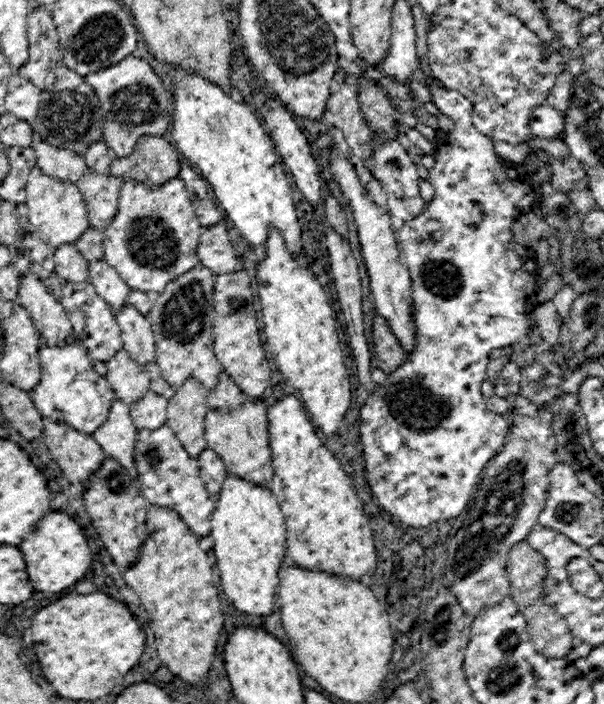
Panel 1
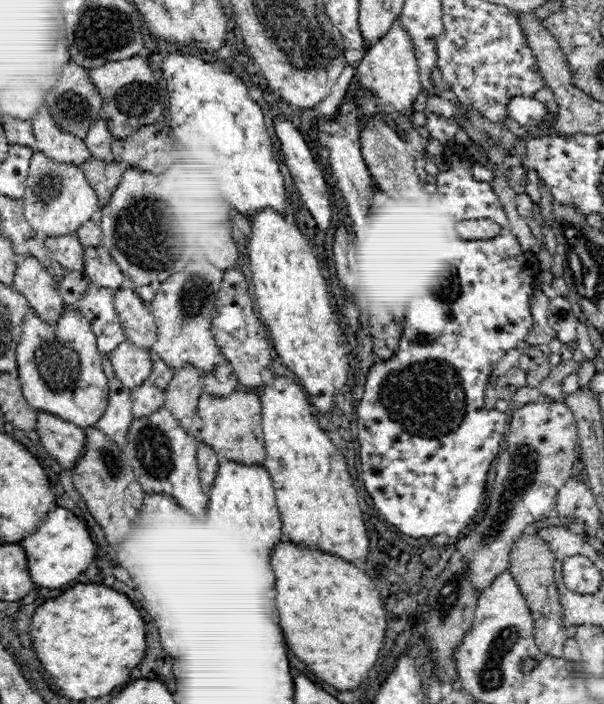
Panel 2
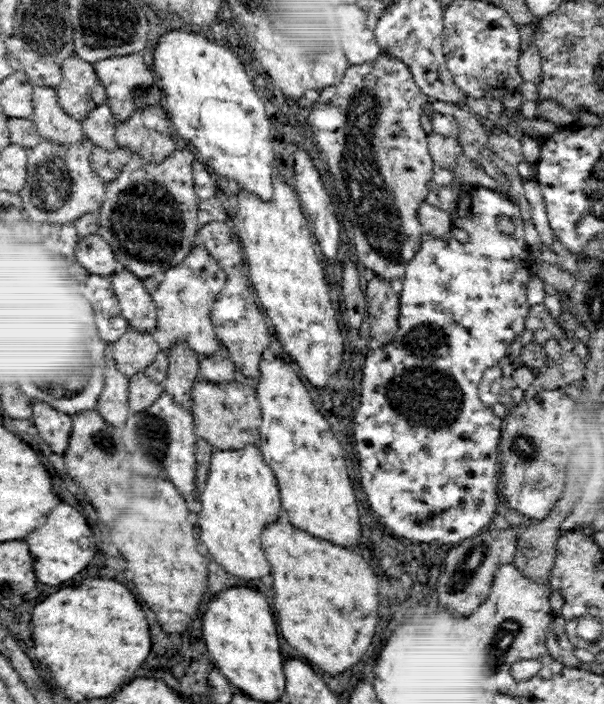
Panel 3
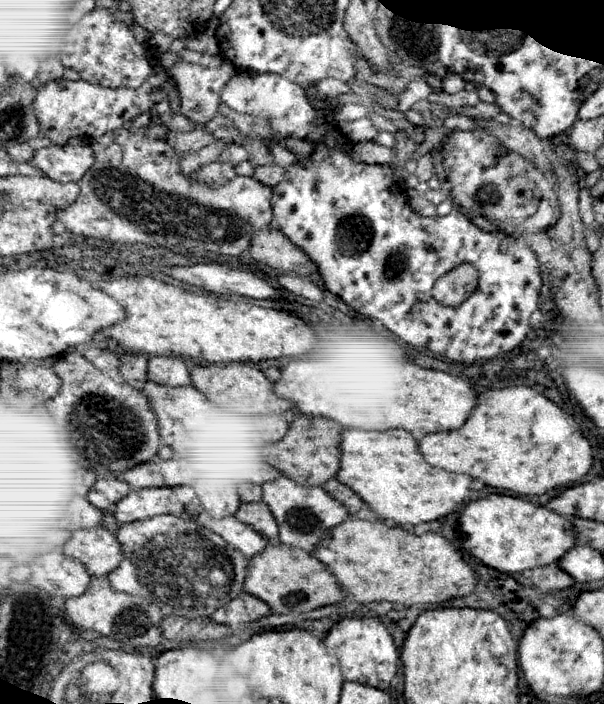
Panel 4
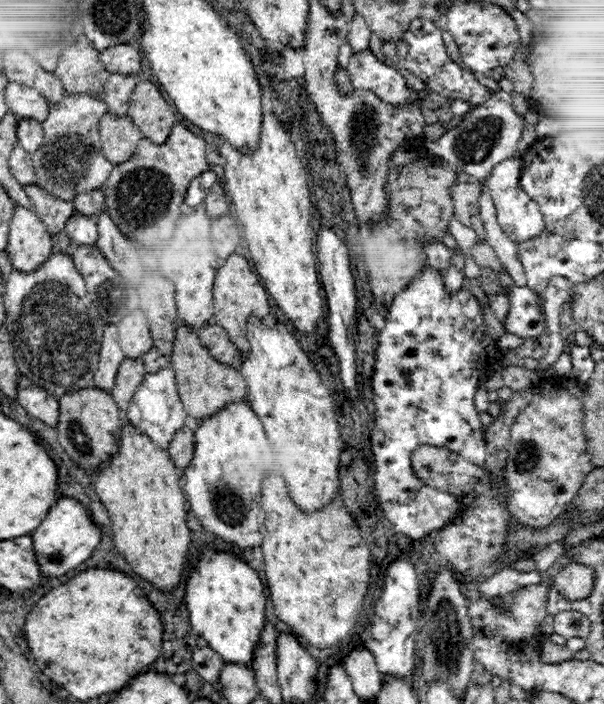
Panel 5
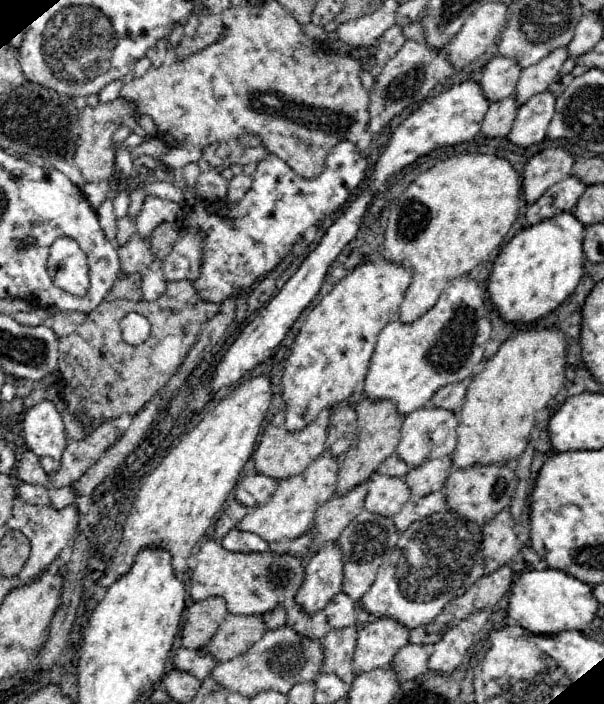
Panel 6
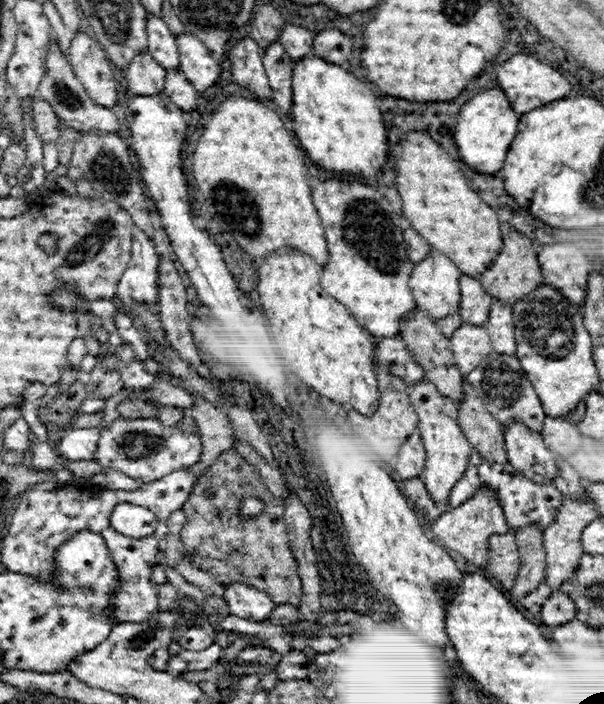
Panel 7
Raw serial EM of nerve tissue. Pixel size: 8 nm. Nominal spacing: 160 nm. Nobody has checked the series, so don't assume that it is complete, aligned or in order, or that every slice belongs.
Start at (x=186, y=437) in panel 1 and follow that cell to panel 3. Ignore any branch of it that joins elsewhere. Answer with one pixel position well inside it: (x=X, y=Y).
(x=185, y=364)

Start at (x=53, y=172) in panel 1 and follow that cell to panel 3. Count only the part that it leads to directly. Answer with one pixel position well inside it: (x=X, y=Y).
(x=55, y=124)

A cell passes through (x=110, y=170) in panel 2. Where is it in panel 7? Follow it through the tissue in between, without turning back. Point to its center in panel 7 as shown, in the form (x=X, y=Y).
(x=528, y=540)

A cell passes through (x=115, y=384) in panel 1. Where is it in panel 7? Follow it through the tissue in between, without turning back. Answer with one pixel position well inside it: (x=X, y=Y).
(x=469, y=344)

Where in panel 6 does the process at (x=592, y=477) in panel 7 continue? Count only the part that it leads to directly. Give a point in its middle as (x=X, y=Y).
(x=340, y=645)

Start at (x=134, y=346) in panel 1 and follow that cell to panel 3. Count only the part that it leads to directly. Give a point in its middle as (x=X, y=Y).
(x=137, y=307)

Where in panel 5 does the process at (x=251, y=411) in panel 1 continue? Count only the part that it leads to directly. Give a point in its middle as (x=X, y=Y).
(x=205, y=386)

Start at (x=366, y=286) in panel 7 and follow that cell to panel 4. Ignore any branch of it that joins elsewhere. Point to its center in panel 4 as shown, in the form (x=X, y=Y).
(x=387, y=469)

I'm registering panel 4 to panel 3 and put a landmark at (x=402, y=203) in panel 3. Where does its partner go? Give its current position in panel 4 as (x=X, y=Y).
(x=214, y=196)

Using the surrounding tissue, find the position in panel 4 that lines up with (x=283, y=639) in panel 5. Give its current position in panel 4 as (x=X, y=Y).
(x=550, y=498)

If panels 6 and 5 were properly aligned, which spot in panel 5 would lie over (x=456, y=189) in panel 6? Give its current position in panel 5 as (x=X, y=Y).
(x=332, y=574)

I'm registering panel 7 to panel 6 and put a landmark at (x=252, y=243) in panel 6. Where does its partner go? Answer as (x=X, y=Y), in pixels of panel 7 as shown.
(x=182, y=351)

